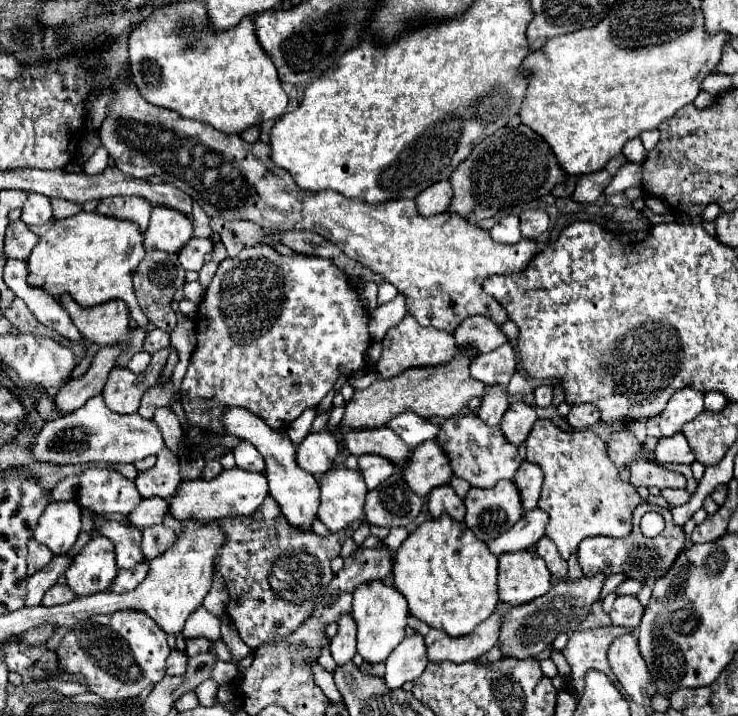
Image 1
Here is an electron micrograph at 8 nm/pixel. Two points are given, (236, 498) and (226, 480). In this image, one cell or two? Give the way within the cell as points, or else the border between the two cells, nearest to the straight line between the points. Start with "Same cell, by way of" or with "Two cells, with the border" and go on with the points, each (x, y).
Same cell, by way of (225, 492)

